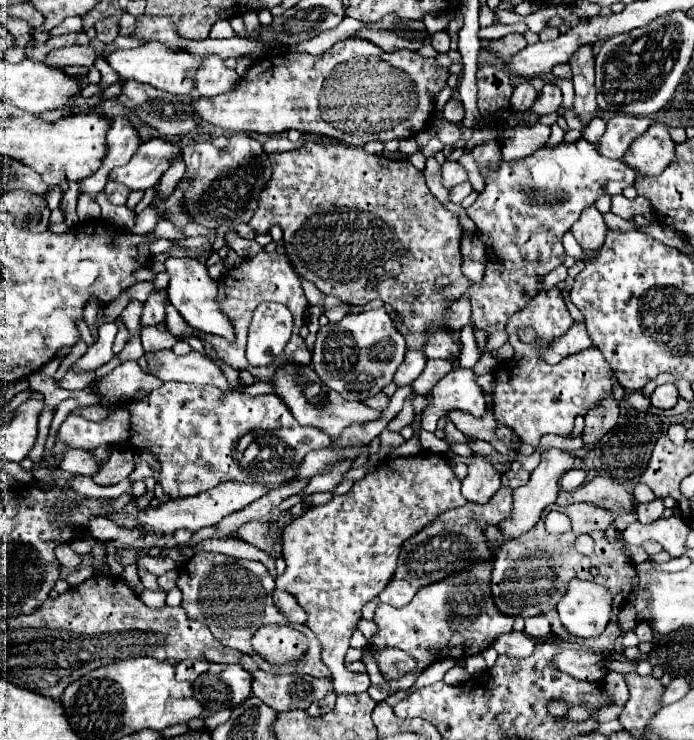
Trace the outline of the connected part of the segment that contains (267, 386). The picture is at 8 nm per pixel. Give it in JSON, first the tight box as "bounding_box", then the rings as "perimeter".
{"bounding_box":[238,382,273,396],"perimeter":[[[257,382],[256,384],[252,385],[251,388],[243,388],[243,390],[238,390],[239,392],[247,393],[252,396],[257,396],[261,394],[268,394],[273,393],[273,385],[269,382]]]}

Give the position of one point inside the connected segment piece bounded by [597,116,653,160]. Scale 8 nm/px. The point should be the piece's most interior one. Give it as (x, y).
(621, 130)

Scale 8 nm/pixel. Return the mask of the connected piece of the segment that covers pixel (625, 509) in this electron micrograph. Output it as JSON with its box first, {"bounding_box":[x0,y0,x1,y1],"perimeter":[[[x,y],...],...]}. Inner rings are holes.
{"bounding_box":[557,478,633,518],"perimeter":[[[593,478],[591,482],[585,482],[583,486],[579,486],[573,492],[565,492],[561,490],[557,496],[557,506],[569,506],[575,502],[593,502],[593,504],[601,504],[603,508],[609,508],[613,512],[613,518],[619,518],[623,514],[633,512],[633,500],[629,498],[629,494],[625,492],[625,488],[617,482],[613,482],[611,478]]]}

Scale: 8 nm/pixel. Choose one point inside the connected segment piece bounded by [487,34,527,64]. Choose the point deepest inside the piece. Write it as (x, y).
(506, 47)

